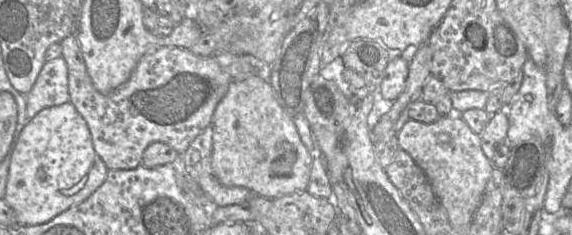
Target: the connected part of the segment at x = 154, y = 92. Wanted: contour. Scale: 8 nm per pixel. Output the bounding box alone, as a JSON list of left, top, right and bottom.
[60,36,269,171]

